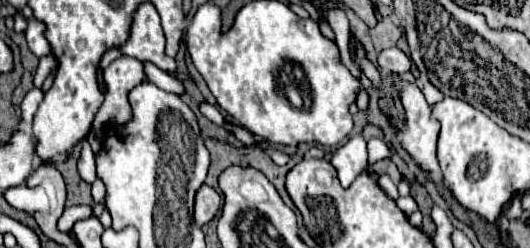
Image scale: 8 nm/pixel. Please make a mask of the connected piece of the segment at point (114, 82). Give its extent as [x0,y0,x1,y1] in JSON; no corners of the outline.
[94,56,144,128]

